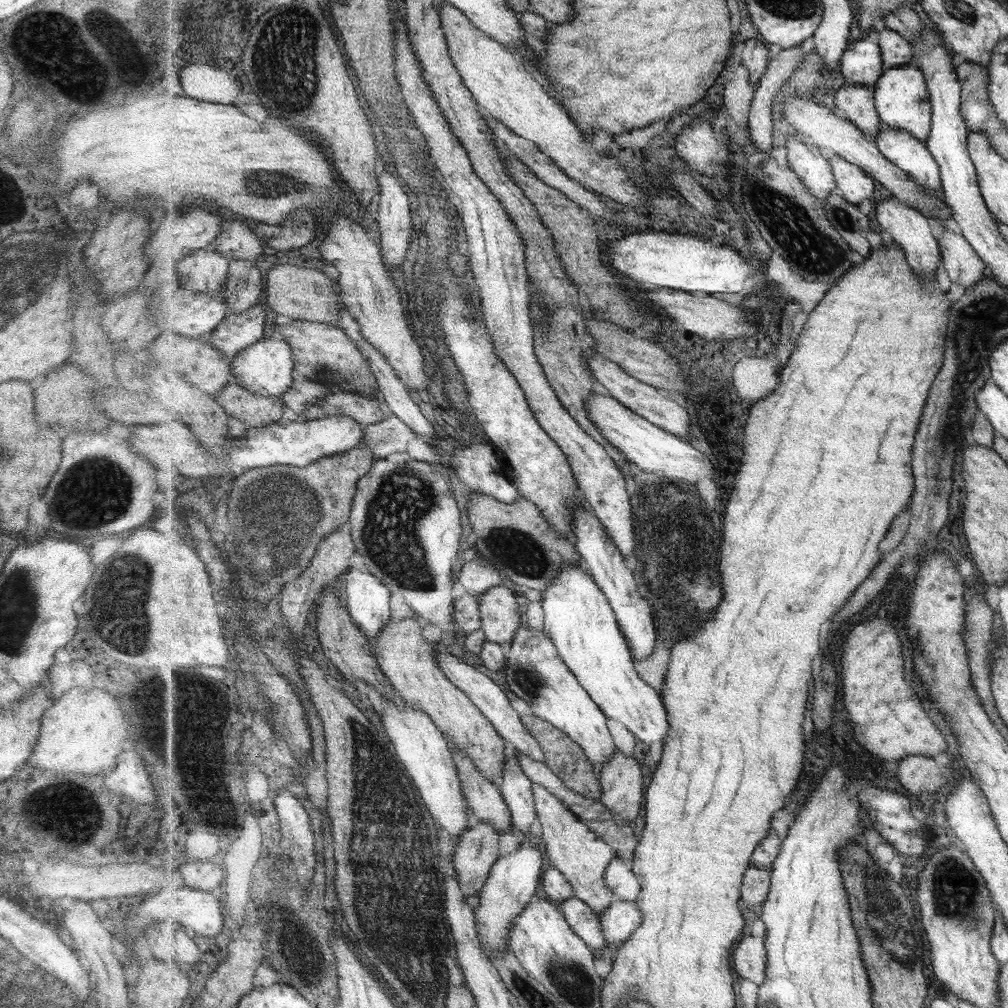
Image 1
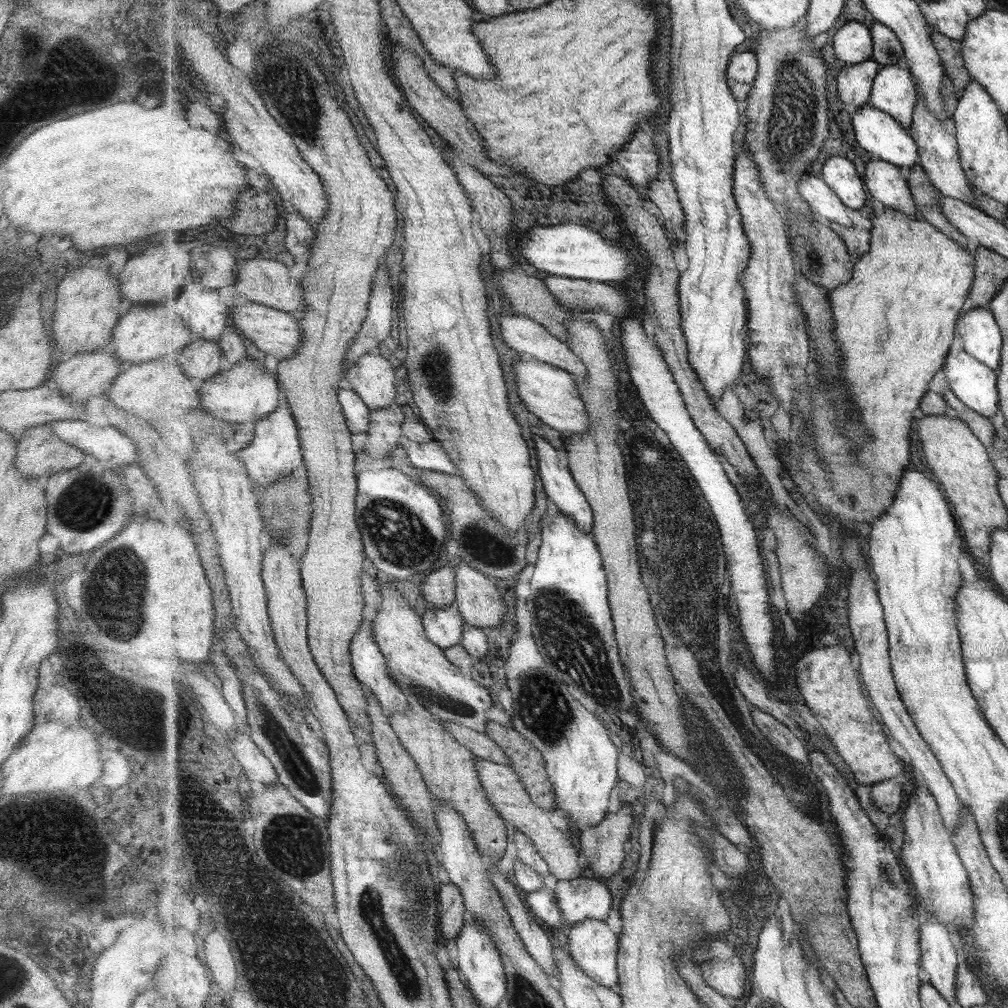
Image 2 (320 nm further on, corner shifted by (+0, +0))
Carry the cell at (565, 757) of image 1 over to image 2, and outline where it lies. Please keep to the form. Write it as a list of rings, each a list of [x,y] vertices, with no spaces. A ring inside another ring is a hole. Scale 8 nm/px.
[[[489,722],[486,733],[510,758],[510,766],[517,771],[531,800],[537,806],[553,811],[556,808],[556,794],[541,751],[514,728]]]

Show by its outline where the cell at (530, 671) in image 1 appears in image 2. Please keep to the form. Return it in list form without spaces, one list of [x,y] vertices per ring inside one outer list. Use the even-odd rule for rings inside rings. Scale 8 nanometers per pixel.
[[[533,669],[525,672],[517,681],[506,684],[513,695],[513,724],[529,742],[536,746],[546,758],[547,773],[556,794],[556,808],[566,810],[571,826],[582,831],[590,826],[597,826],[605,820],[609,810],[611,792],[617,785],[619,777],[618,758],[620,748],[610,737],[607,727],[589,712],[579,700],[571,696],[567,686],[561,679],[547,674],[546,669]]]

